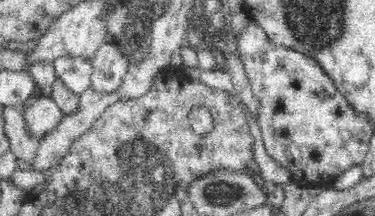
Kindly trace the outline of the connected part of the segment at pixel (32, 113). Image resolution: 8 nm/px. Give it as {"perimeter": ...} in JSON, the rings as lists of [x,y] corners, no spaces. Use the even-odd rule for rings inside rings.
{"perimeter":[[[46,91],[34,96],[22,112],[28,133],[40,138],[52,131],[65,115]]]}

